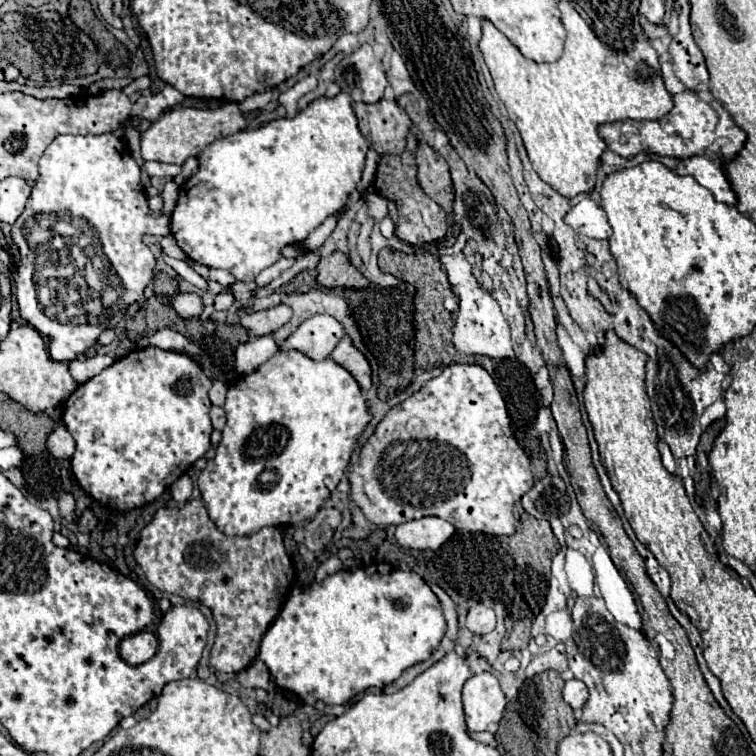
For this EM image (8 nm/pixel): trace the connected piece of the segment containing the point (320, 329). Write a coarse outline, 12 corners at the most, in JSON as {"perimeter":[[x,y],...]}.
{"perimeter":[[330,315],[306,319],[282,345],[312,361],[344,337]]}

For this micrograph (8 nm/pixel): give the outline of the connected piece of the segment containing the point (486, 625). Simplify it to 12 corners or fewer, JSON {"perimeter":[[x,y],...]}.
{"perimeter":[[484,603],[468,611],[466,627],[486,635],[496,627],[496,615]]}

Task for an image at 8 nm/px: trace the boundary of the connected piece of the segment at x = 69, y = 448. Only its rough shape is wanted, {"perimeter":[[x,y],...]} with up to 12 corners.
{"perimeter":[[60,425],[48,435],[46,447],[54,457],[72,457],[74,439]]}

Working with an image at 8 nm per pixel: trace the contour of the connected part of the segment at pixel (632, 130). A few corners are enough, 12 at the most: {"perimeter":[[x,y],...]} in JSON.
{"perimeter":[[686,89],[656,121],[598,129],[620,157],[640,151],[730,161],[746,133]]}

